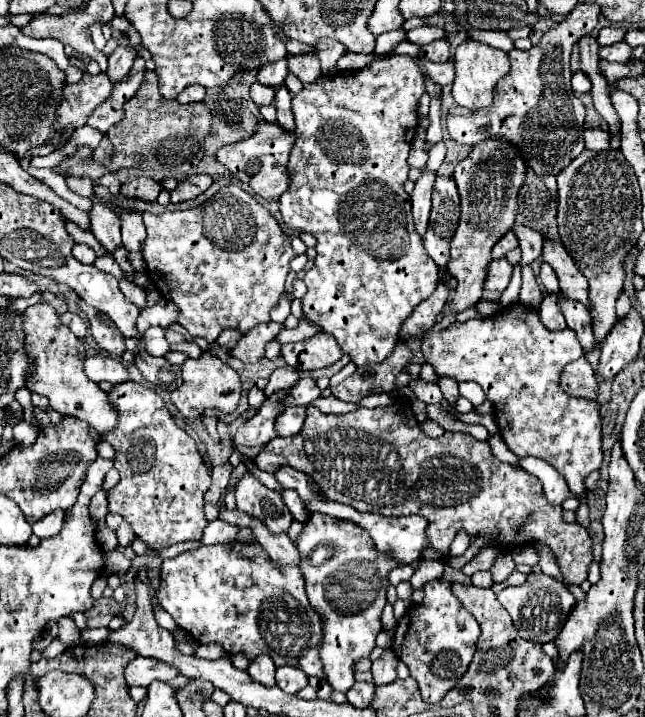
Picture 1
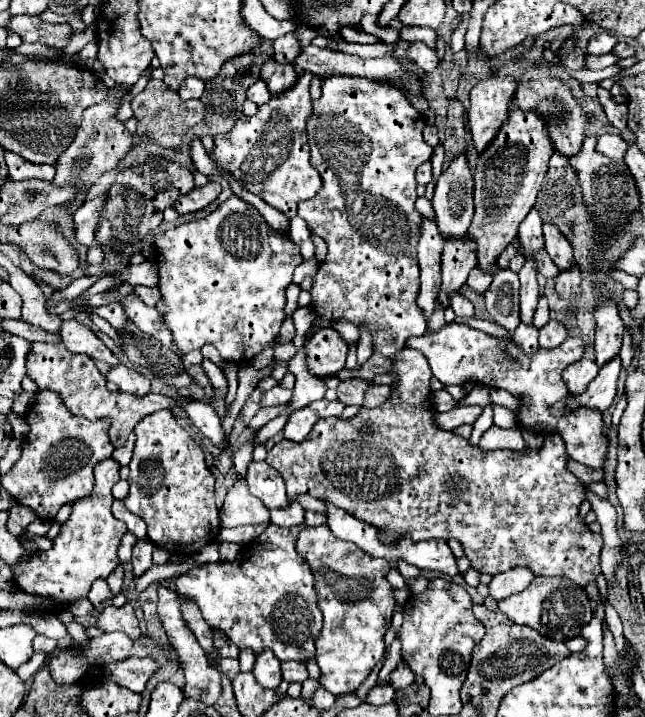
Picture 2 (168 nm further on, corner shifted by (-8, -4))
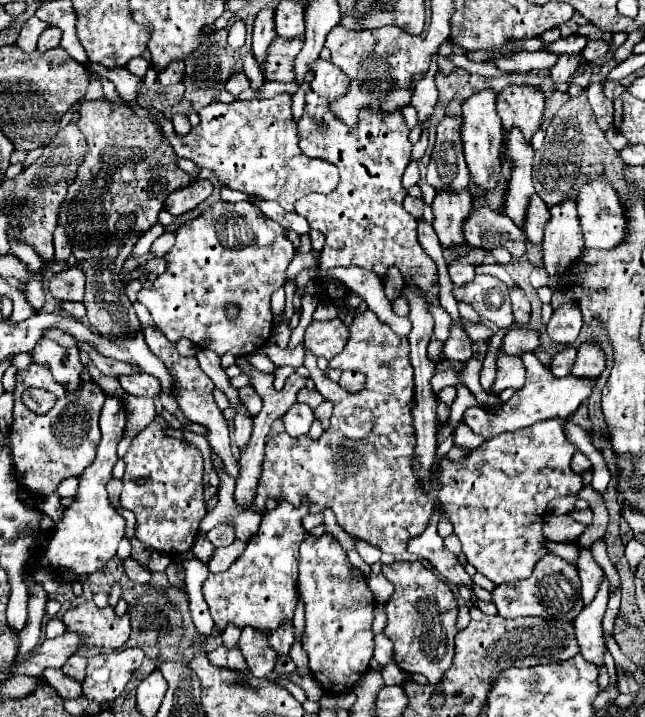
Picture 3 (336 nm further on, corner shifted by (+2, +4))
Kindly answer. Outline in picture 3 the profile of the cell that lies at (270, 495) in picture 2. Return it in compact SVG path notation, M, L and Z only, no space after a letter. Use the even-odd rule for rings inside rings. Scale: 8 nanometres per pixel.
M245 405L235 407L235 417L233 417L233 437L235 437L235 445L243 451L245 443L249 443L249 435L251 435L251 427L253 427L253 417L249 415Z

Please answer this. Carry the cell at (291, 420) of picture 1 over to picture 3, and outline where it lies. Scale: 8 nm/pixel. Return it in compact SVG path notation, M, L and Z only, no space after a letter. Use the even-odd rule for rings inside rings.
M295 403L285 415L283 415L283 423L285 423L285 431L291 437L299 437L305 435L313 423L313 411L311 407L305 407L301 403Z

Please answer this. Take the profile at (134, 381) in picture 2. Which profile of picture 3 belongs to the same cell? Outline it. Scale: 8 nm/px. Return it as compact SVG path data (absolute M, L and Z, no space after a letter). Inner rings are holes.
M133 373L133 375L125 375L119 377L121 387L129 393L129 395L141 395L141 397L155 397L161 393L161 383L157 377L147 375L147 373Z

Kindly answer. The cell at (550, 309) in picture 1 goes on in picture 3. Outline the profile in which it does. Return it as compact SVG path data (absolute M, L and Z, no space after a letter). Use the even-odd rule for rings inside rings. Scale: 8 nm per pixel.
M509 329L501 343L501 353L511 357L521 357L523 353L533 353L539 345L539 337L531 329Z

